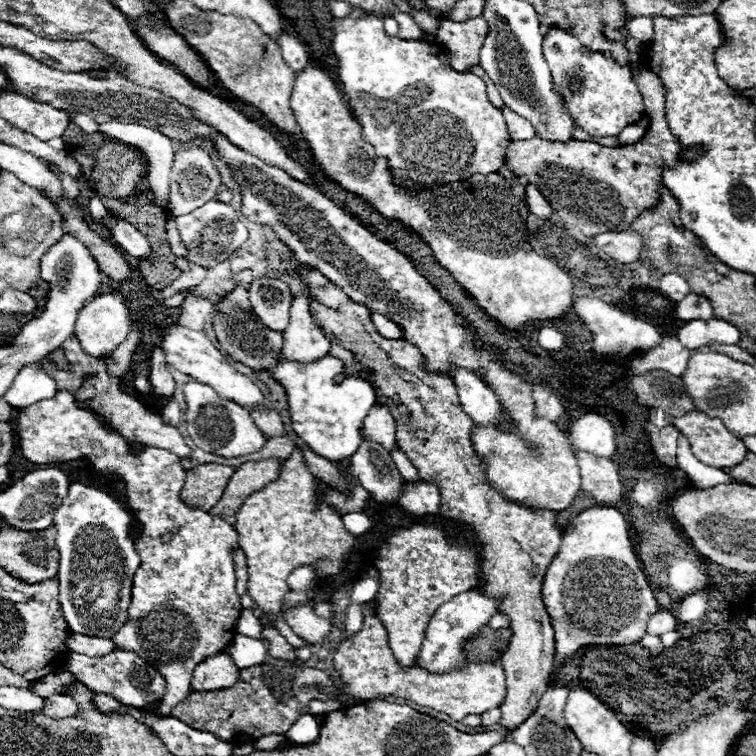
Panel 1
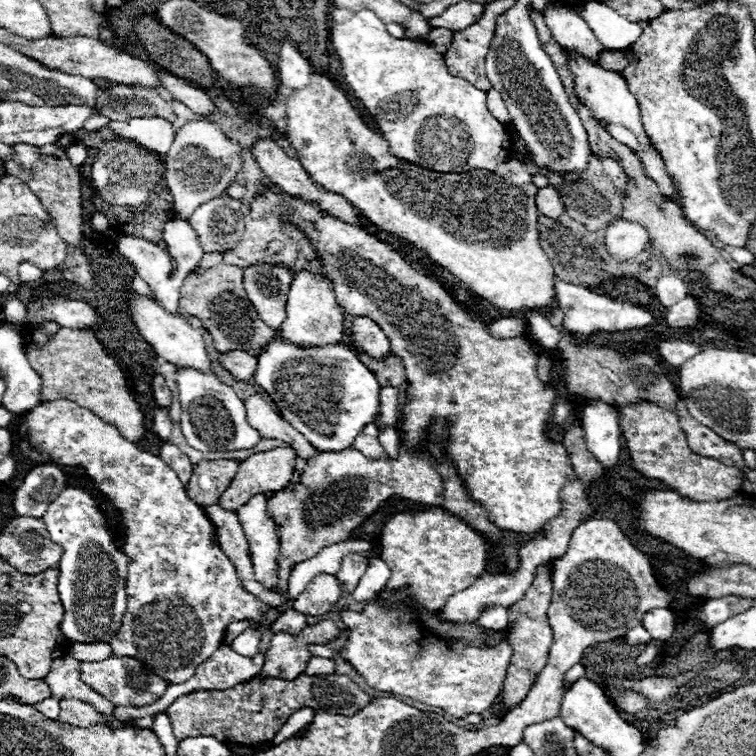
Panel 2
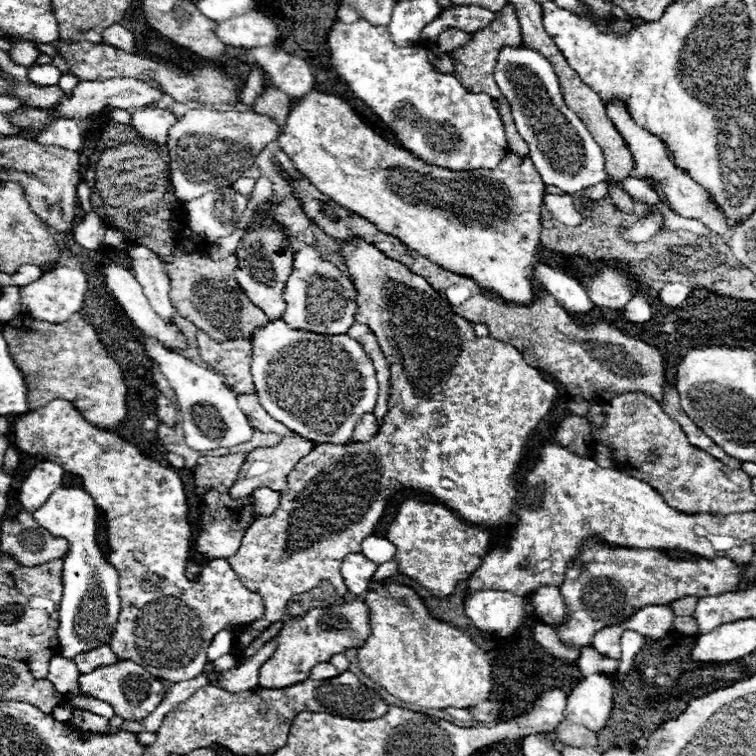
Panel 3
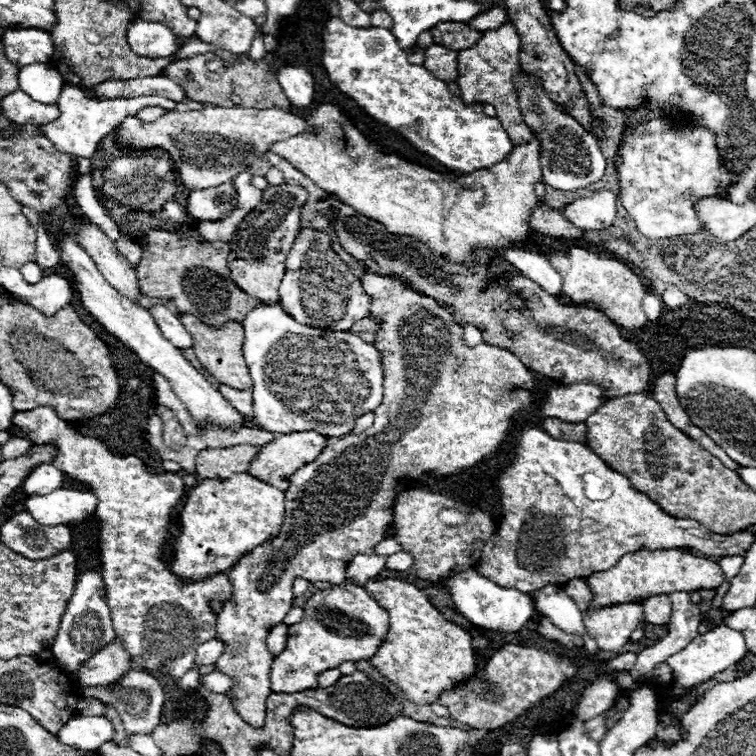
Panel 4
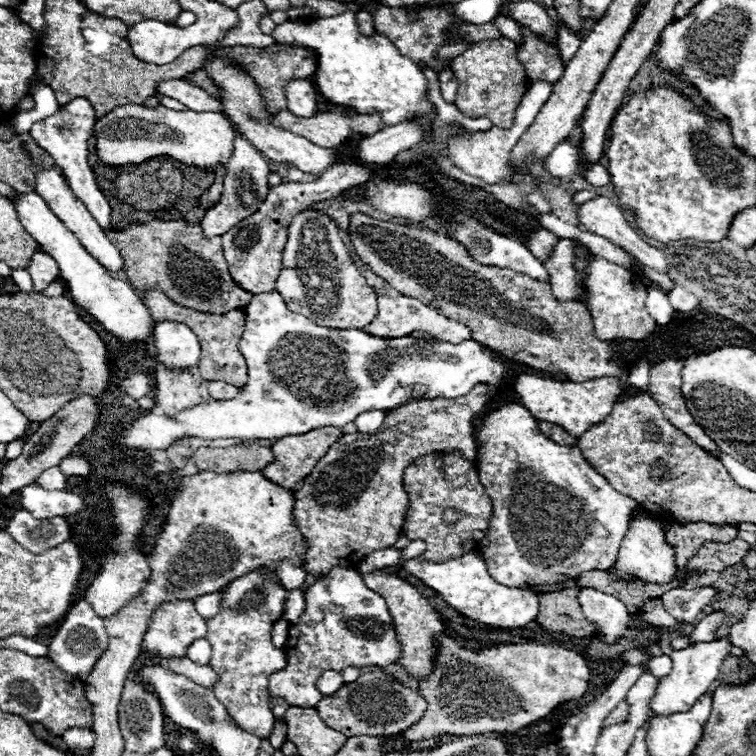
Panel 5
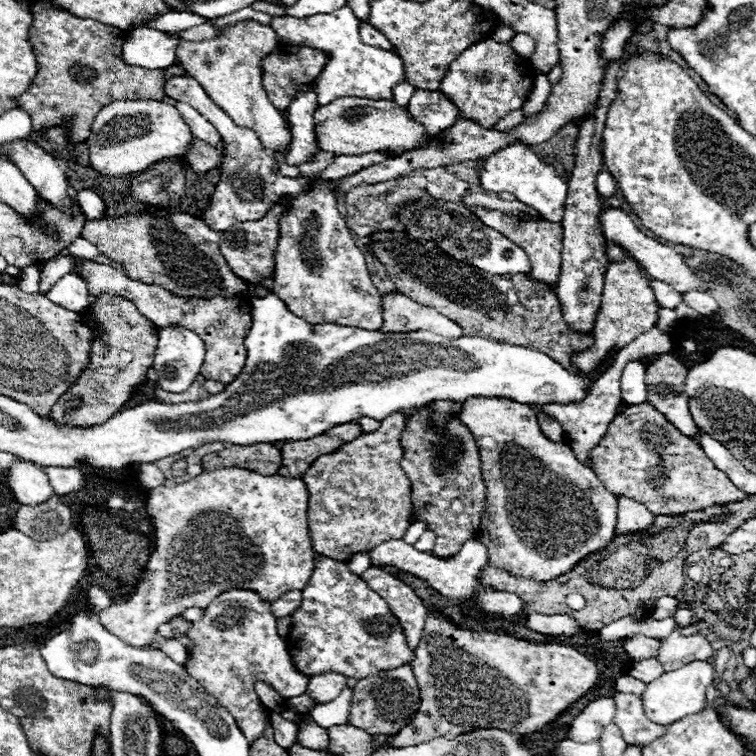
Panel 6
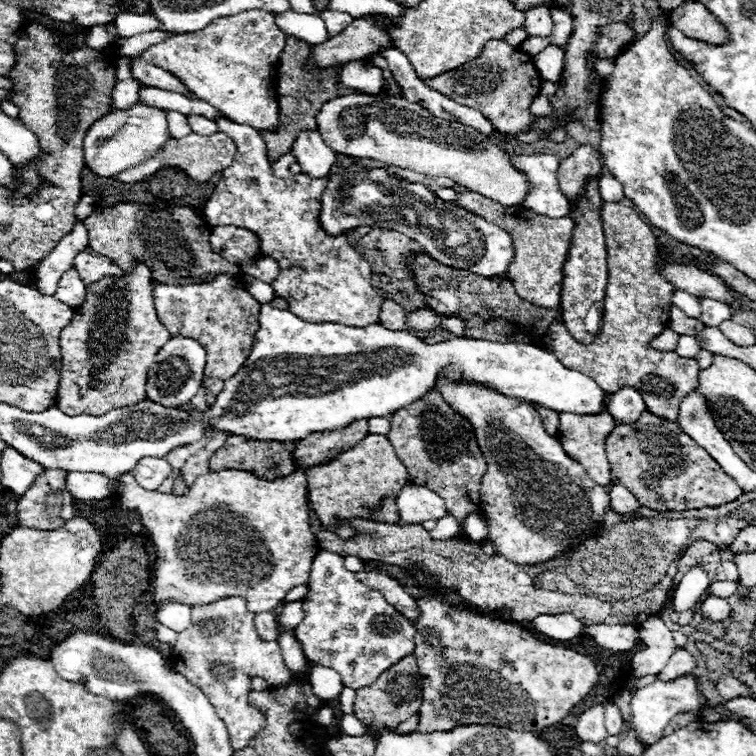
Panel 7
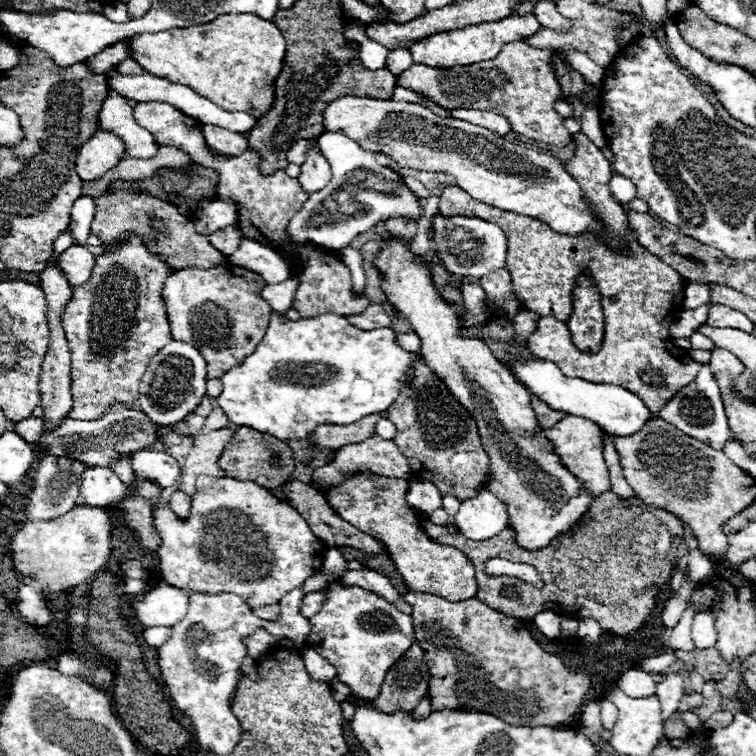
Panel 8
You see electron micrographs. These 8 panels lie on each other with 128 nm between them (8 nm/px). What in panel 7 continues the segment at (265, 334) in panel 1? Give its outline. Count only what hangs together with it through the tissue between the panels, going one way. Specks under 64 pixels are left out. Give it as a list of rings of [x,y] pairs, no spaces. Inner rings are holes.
[[[118,204],[112,208],[94,210],[92,216],[84,220],[84,226],[88,230],[88,246],[98,254],[108,256],[128,274],[136,268],[136,262],[146,264],[150,270],[154,262],[156,266],[160,266],[162,262],[166,272],[162,272],[162,276],[152,276],[152,280],[158,284],[184,284],[186,280],[196,278],[214,280],[214,276],[218,274],[242,274],[242,270],[236,264],[224,260],[220,254],[212,250],[210,226],[190,208],[154,210],[146,204]]]

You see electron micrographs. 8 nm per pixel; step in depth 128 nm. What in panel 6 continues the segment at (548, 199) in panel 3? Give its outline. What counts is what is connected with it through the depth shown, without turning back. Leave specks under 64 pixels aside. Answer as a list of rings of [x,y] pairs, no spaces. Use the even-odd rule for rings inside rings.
[[[602,208],[600,216],[598,216],[598,222],[600,222],[600,228],[602,228],[602,234],[606,236],[606,242],[614,242],[614,244],[620,244],[622,248],[626,248],[642,268],[648,270],[650,276],[654,276],[656,280],[662,280],[666,284],[670,284],[674,290],[678,290],[680,294],[682,292],[688,292],[688,290],[706,290],[702,280],[684,264],[682,256],[676,254],[670,246],[666,244],[660,244],[656,242],[654,238],[648,238],[646,234],[642,234],[634,222],[620,210],[620,208]]]

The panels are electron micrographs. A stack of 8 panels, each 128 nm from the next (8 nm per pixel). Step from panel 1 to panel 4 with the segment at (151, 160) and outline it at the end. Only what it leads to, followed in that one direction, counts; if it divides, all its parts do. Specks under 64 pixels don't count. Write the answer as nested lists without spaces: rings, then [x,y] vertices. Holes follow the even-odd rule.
[[[150,106],[150,108],[142,108],[136,116],[138,116],[138,120],[144,120],[144,124],[150,124],[150,122],[154,122],[154,120],[162,118],[166,112],[168,112],[168,110],[164,110],[164,108]]]

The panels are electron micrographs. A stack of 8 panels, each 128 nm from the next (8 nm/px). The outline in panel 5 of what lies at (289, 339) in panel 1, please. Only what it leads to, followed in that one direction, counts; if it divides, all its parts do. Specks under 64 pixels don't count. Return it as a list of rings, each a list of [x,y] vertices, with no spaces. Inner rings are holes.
[[[310,208],[292,220],[276,290],[292,312],[316,320],[324,328],[362,328],[378,314],[378,296],[354,266],[336,224],[324,212]]]

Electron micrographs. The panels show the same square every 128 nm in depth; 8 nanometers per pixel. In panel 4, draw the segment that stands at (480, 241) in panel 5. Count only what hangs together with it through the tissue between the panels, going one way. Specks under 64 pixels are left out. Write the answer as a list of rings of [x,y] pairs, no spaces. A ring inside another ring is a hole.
[[[508,248],[504,252],[504,258],[526,278],[534,280],[536,284],[540,284],[542,288],[546,288],[546,292],[558,296],[560,288],[562,288],[562,276],[550,266],[548,258],[530,250],[522,250],[522,248]]]

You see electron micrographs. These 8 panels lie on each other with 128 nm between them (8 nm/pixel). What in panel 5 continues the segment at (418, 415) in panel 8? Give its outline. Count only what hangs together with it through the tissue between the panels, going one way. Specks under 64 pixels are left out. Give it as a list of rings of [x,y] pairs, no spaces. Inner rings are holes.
[[[458,452],[450,456],[424,456],[406,468],[404,488],[410,504],[402,524],[402,534],[410,540],[426,540],[426,552],[420,554],[420,560],[452,560],[454,556],[478,548],[482,536],[486,536],[492,502],[480,484],[472,462],[464,460]]]

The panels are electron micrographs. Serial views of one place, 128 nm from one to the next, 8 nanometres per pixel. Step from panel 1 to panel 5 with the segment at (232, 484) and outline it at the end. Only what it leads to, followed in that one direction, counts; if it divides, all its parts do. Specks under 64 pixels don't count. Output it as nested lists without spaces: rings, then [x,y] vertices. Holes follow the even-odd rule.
[[[318,428],[318,430],[310,430],[306,434],[298,434],[298,436],[286,436],[276,440],[276,444],[272,446],[274,452],[274,462],[268,464],[262,470],[262,476],[266,476],[270,482],[294,490],[302,478],[308,476],[308,472],[314,468],[314,464],[326,454],[326,450],[342,436],[342,432],[338,428]]]

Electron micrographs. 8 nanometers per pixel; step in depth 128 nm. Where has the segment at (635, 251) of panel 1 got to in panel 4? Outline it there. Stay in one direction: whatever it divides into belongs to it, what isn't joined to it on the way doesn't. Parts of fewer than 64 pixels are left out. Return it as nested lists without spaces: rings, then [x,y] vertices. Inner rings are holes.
[[[652,118],[636,128],[636,132],[618,148],[622,156],[622,164],[618,168],[618,184],[620,184],[620,198],[622,206],[634,218],[636,228],[650,240],[682,236],[682,234],[696,234],[700,230],[700,222],[694,212],[694,202],[700,196],[720,194],[726,198],[722,184],[726,184],[734,172],[726,170],[718,162],[718,150],[714,144],[714,136],[706,128],[690,128],[682,132],[672,132],[670,124],[662,118]]]

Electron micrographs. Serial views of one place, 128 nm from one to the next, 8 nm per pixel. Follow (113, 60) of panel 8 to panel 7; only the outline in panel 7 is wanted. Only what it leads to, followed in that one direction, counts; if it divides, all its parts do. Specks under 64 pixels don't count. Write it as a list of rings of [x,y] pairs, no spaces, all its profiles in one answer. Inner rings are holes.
[[[154,30],[154,32],[148,32],[148,34],[132,36],[128,40],[118,40],[118,54],[120,56],[138,56],[146,48],[150,48],[150,44],[156,44],[158,40],[166,40],[166,36],[168,36],[168,32]]]

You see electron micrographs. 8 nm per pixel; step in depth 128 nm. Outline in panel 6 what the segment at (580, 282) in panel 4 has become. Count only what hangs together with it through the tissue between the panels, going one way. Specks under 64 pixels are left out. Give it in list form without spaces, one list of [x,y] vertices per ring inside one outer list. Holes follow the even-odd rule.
[[[470,206],[470,210],[482,220],[486,222],[490,228],[496,228],[498,232],[502,232],[504,236],[510,236],[510,240],[514,240],[530,258],[532,262],[532,272],[530,278],[546,282],[550,286],[556,286],[558,282],[558,274],[560,274],[560,246],[562,246],[562,226],[542,220],[542,222],[534,222],[534,220],[520,220],[520,218],[510,218],[498,210],[484,210],[478,206]],[[630,260],[612,262],[610,268],[606,270],[602,304],[600,304],[600,312],[594,322],[592,333],[594,342],[590,348],[583,350],[574,358],[574,364],[580,370],[584,370],[586,374],[596,372],[602,366],[602,360],[610,350],[624,348],[636,336],[640,336],[642,332],[648,332],[658,320],[658,302],[656,302],[654,290],[648,286],[648,280],[638,272],[638,266],[634,260],[632,260],[632,264],[630,264]]]

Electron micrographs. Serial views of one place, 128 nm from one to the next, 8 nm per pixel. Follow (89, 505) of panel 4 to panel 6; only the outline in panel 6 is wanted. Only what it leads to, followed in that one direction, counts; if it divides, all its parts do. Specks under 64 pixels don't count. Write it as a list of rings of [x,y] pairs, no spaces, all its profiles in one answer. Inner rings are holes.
[[[16,460],[10,466],[10,488],[20,504],[38,506],[44,504],[48,498],[54,498],[54,490],[48,484],[44,470],[36,464]]]

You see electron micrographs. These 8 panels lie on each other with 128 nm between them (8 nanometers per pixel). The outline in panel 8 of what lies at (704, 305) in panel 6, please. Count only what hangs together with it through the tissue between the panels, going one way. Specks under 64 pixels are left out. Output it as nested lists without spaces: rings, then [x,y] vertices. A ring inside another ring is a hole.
[[[712,304],[708,310],[708,318],[706,324],[712,328],[740,328],[746,332],[754,330],[754,324],[750,322],[750,318],[738,310],[732,310],[728,306],[722,304]]]

